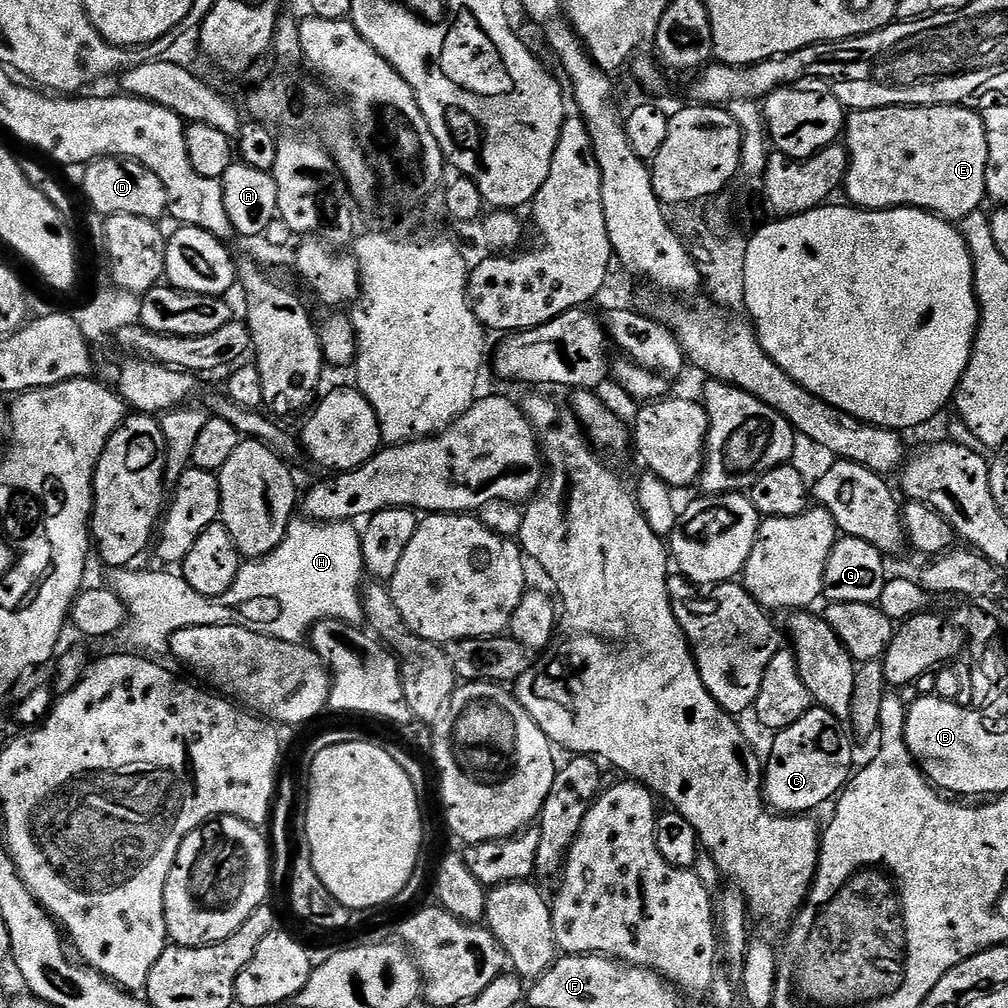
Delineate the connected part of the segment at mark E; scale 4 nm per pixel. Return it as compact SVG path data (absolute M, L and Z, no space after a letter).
M929 104L927 106L897 106L895 108L875 108L874 110L853 111L846 120L846 147L850 157L848 177L842 188L853 205L865 210L879 210L882 208L921 208L923 212L930 212L941 216L949 222L963 222L971 212L981 211L988 191L986 190L986 166L988 165L988 143L986 142L986 126L983 115L975 108L959 108L956 104Z

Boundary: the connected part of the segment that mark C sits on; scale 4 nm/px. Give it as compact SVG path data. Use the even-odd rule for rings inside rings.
M813 706L805 716L798 718L798 722L775 733L776 741L768 760L766 756L766 767L762 772L764 802L771 811L777 814L812 814L827 800L832 802L839 797L854 772L852 744L844 728L833 712Z

